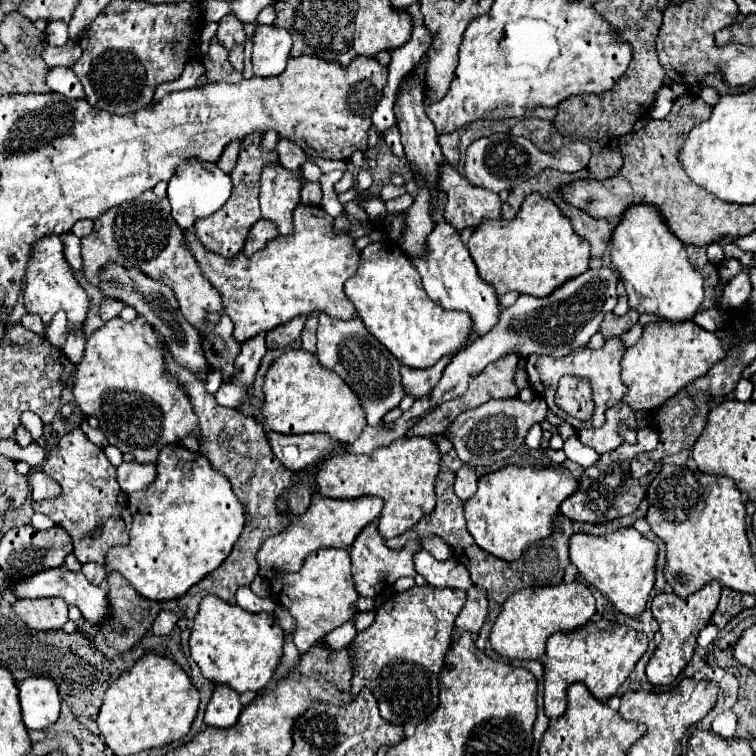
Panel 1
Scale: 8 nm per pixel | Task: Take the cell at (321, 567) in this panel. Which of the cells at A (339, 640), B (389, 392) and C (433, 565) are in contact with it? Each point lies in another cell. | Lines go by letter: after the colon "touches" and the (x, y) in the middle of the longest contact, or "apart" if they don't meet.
A: touches (334, 629)
B: apart
C: apart

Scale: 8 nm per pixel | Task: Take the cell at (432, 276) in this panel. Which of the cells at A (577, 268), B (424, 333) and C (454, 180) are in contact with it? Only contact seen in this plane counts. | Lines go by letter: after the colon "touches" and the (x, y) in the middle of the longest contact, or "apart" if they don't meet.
A: touches (478, 272)
B: touches (438, 303)
C: touches (452, 226)

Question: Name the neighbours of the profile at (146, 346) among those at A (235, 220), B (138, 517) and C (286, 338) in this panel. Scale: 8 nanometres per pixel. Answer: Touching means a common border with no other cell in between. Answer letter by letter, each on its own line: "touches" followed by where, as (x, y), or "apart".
A: apart
B: touches (163, 447)
C: apart

